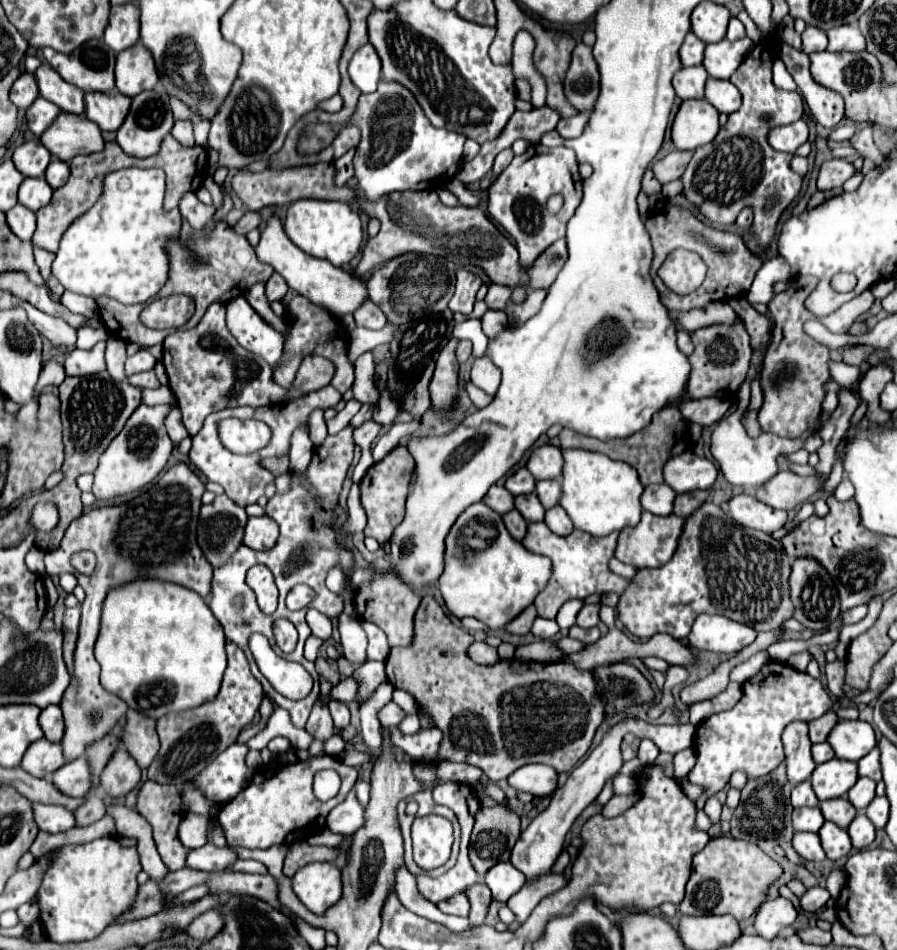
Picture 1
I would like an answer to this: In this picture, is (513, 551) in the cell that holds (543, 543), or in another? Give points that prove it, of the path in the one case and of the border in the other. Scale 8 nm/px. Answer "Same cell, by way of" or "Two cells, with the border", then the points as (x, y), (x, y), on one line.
Two cells, with the border (521, 542), (525, 549), (528, 549), (531, 553), (544, 555), (551, 560), (551, 577), (549, 577), (549, 582), (545, 589), (535, 597), (534, 604)

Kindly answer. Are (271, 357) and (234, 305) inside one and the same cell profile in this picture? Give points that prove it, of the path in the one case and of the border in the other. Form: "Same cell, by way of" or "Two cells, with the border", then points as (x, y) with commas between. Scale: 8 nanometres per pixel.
Same cell, by way of (276, 352), (267, 336), (253, 325)

